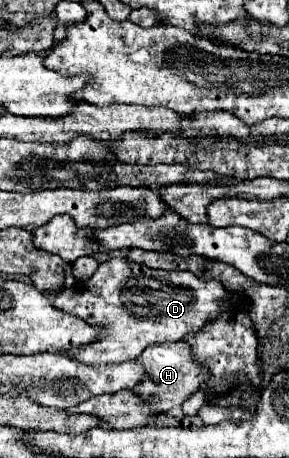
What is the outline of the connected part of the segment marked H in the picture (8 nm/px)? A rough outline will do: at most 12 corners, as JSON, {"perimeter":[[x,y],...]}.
{"perimeter":[[181,340],[137,358],[145,378],[131,390],[151,410],[181,406],[207,378]]}

